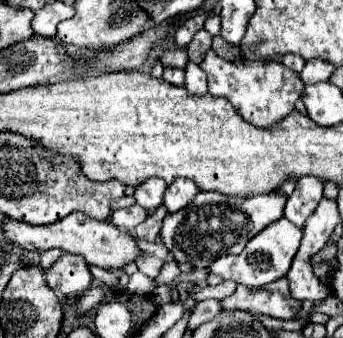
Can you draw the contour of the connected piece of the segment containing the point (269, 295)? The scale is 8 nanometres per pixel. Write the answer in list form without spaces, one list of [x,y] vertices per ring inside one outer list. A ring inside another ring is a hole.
[[[238,286],[236,292],[222,300],[224,310],[248,310],[266,314],[280,320],[294,320],[302,310],[302,302],[296,298],[286,298],[278,290],[248,290]]]

